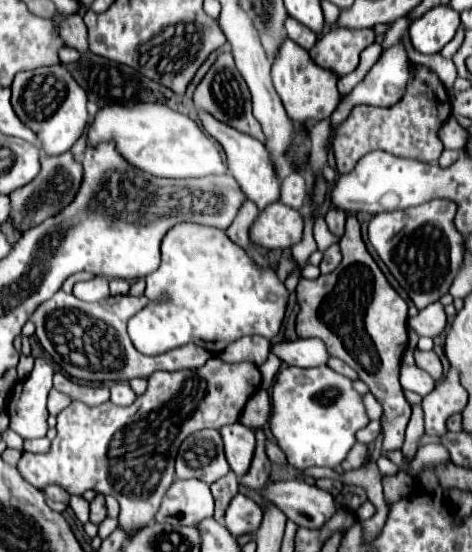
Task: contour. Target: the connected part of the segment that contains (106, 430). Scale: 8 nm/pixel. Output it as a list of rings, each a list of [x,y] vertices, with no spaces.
[[[211,356],[211,358],[201,366],[201,370],[197,368],[197,370],[179,370],[179,372],[155,372],[155,374],[151,374],[151,376],[147,378],[147,384],[149,384],[149,386],[147,386],[145,394],[137,396],[135,402],[133,402],[131,406],[117,406],[117,404],[113,404],[113,402],[105,402],[105,404],[99,404],[99,406],[87,406],[87,404],[83,404],[83,402],[79,402],[79,400],[73,400],[73,402],[57,416],[57,436],[55,436],[55,440],[53,440],[53,444],[51,444],[51,450],[45,452],[45,454],[27,454],[27,452],[25,452],[25,454],[21,456],[21,460],[19,460],[19,464],[17,464],[21,476],[25,476],[27,482],[33,484],[33,486],[39,488],[39,490],[43,490],[47,484],[59,484],[59,486],[63,486],[69,494],[77,494],[77,496],[81,496],[85,490],[99,490],[99,494],[111,494],[111,496],[117,498],[117,502],[119,502],[119,506],[121,506],[121,512],[119,512],[119,526],[125,528],[125,530],[133,530],[133,532],[135,532],[135,530],[143,528],[147,522],[151,522],[151,520],[155,518],[157,510],[161,508],[161,502],[163,502],[167,490],[171,488],[171,484],[173,484],[173,480],[175,480],[175,456],[177,456],[177,450],[179,450],[181,442],[183,442],[189,434],[193,434],[193,432],[197,432],[197,430],[203,430],[203,428],[221,428],[221,426],[225,426],[225,424],[237,422],[237,420],[239,420],[239,412],[245,408],[245,404],[247,404],[247,400],[251,398],[251,394],[257,392],[257,388],[261,386],[261,372],[259,372],[259,368],[257,368],[253,362],[227,364],[227,362],[221,362],[217,356]]]

